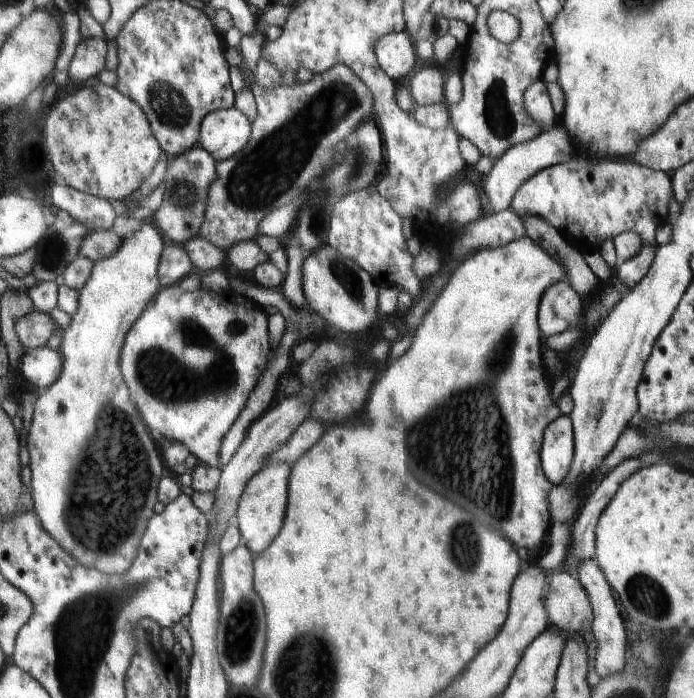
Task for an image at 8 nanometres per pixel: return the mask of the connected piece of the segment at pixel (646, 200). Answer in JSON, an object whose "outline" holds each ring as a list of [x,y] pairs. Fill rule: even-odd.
{"outline":[[[581,155],[536,173],[526,184],[520,186],[510,209],[521,219],[528,215],[544,219],[566,241],[578,243],[582,247],[598,246],[603,242],[611,241],[623,232],[632,231],[638,234],[643,244],[657,249],[655,238],[658,235],[658,224],[669,223],[668,204],[671,204],[672,196],[672,184],[668,173],[664,171],[656,172],[651,167],[638,164],[634,160],[597,162]]]}

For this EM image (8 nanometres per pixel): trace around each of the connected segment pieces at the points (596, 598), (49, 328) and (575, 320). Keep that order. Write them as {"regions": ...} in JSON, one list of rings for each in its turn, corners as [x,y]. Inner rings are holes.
{"regions":[[[[593,558],[584,559],[577,564],[577,575],[590,596],[591,607],[595,615],[592,623],[592,632],[594,632],[598,642],[598,650],[594,662],[595,671],[600,678],[620,676],[624,666],[626,666],[624,661],[626,633],[623,626],[623,613],[620,608],[616,607],[611,585]]],[[[38,310],[23,316],[17,324],[19,337],[27,350],[47,347],[54,332],[59,330],[59,324],[50,314]]],[[[556,281],[545,290],[538,317],[543,333],[548,336],[576,329],[584,318],[579,294],[568,282]]]]}

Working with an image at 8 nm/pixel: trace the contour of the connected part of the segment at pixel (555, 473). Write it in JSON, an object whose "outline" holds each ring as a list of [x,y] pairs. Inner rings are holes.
{"outline":[[[560,415],[543,434],[541,463],[554,486],[562,485],[575,458],[575,431],[569,416]]]}

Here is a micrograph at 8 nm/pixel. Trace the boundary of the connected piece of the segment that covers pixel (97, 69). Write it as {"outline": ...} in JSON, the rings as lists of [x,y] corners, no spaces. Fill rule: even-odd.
{"outline":[[[99,37],[83,39],[70,68],[71,82],[86,81],[105,72],[108,62],[108,41]]]}

